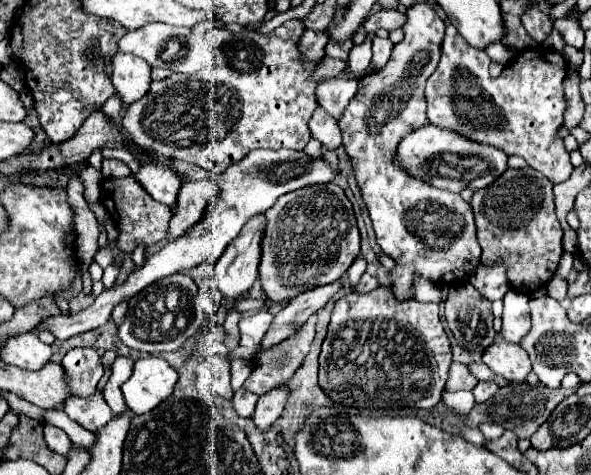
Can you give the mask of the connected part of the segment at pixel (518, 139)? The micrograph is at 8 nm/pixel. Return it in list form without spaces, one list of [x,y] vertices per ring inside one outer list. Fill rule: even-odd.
[[[447,27],[439,67],[427,79],[427,117],[433,125],[455,129],[465,137],[499,147],[507,155],[519,155],[549,181],[561,183],[573,171],[569,153],[563,141],[557,139],[567,109],[563,93],[565,75],[567,61],[561,53],[533,47],[519,51],[501,75],[493,79],[489,75],[487,53],[471,47],[455,27]]]

